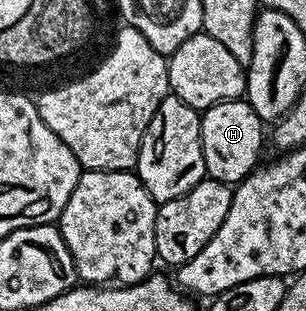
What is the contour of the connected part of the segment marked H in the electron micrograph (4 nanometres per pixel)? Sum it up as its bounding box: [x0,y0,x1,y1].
[201,99,263,185]

